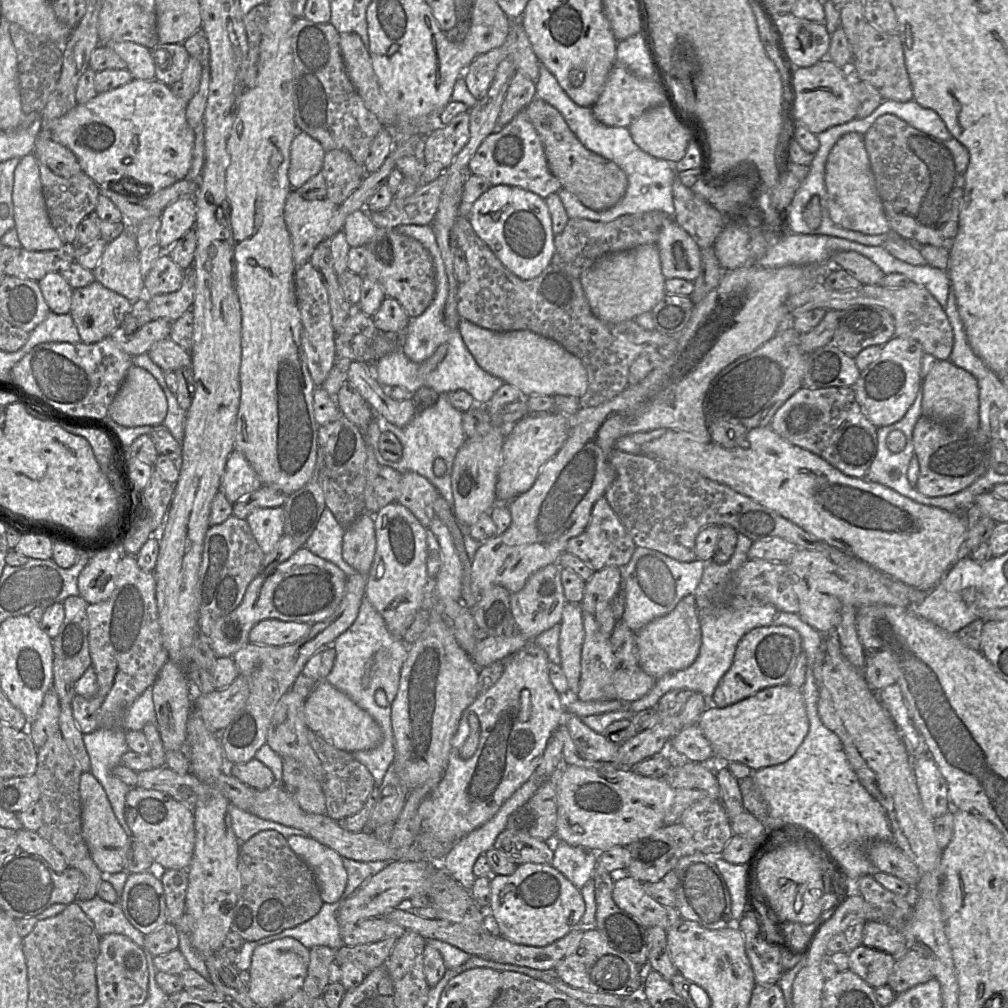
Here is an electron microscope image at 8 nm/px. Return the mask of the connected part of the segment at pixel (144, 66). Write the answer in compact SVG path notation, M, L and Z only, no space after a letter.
M116 42L108 46L126 62L133 79L155 79L155 66L147 47L134 42Z

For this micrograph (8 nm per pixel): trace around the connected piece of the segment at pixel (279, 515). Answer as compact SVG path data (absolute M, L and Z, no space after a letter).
M283 507L256 509L246 522L264 554L270 553L284 536Z

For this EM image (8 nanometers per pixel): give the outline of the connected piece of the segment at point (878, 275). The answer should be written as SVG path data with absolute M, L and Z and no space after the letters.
M838 252L830 260L834 268L841 268L854 276L861 285L881 285L885 274L870 259L853 252Z

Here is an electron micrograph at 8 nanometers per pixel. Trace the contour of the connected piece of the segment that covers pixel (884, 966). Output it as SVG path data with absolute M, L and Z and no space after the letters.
M863 944L849 952L849 969L873 988L887 985L896 957Z

